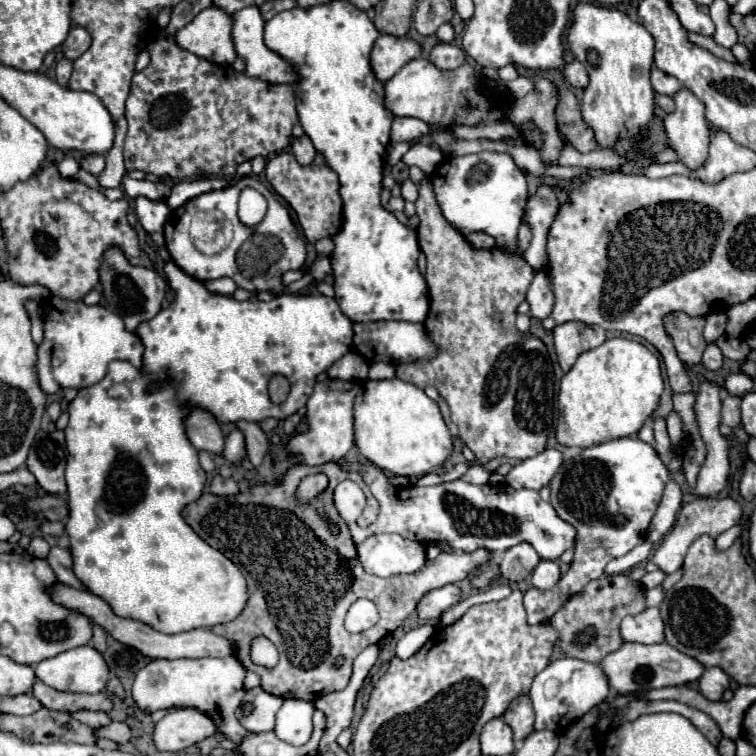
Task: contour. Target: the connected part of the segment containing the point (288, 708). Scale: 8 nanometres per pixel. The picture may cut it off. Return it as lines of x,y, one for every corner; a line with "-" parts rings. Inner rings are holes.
285,699
276,714
274,732
284,742
300,746
308,742
312,734
312,712
314,704
304,700

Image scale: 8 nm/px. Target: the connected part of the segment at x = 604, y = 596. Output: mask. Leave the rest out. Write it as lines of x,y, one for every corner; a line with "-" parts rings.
628,574
602,576
598,580
588,582
584,590
572,596
562,610
558,610
550,624
558,630
560,640
558,646
568,658
578,658
584,662
602,662
604,656
618,650
622,646
620,638
620,622
624,616
636,616
646,610
644,602
644,586
634,582

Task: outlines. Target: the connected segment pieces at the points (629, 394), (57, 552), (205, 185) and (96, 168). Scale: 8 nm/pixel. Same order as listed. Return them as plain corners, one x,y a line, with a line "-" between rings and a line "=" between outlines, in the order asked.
610,338
576,360
572,370
562,378
558,406
566,422
564,446
588,448
600,442
636,436
644,422
658,408
664,380
658,356
644,344
628,338
=
54,546
48,554
48,564
52,566
52,570
56,572
60,582
64,582
66,586
72,586
76,590
86,590
86,586
72,572
72,554
68,548
=
196,178
196,180
180,180
174,184
172,188
172,194
170,198
166,200
170,208
178,208
182,206
184,202
204,194
204,192
210,192
210,190
220,190
220,188
226,188
226,180
224,178
=
84,156
84,160
82,160
82,168
86,170
86,172
90,172
90,174
94,174
96,178
98,178
98,174
104,170
104,158
102,156

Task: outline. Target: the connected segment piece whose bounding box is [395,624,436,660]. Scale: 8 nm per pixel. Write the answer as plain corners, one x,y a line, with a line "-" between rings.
424,624
407,632
402,640
399,640
395,647
395,655
402,660
406,660
408,656
416,654
418,648
421,648
427,640
436,632
432,624

